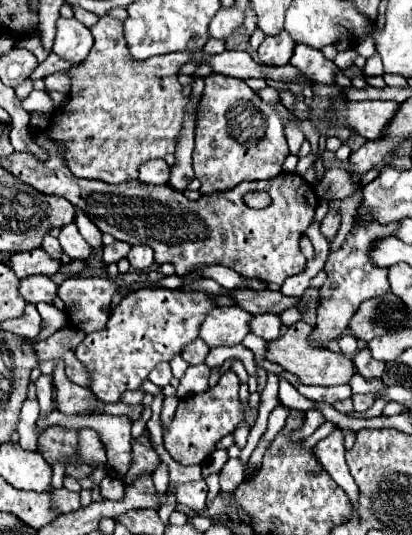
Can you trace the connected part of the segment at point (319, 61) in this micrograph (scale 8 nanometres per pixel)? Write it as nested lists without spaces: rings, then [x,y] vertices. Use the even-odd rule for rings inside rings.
[[[302,42],[296,44],[294,54],[290,58],[290,64],[302,70],[310,80],[320,84],[334,84],[334,72],[336,64],[326,60],[320,50],[314,50],[312,46],[306,46]]]

